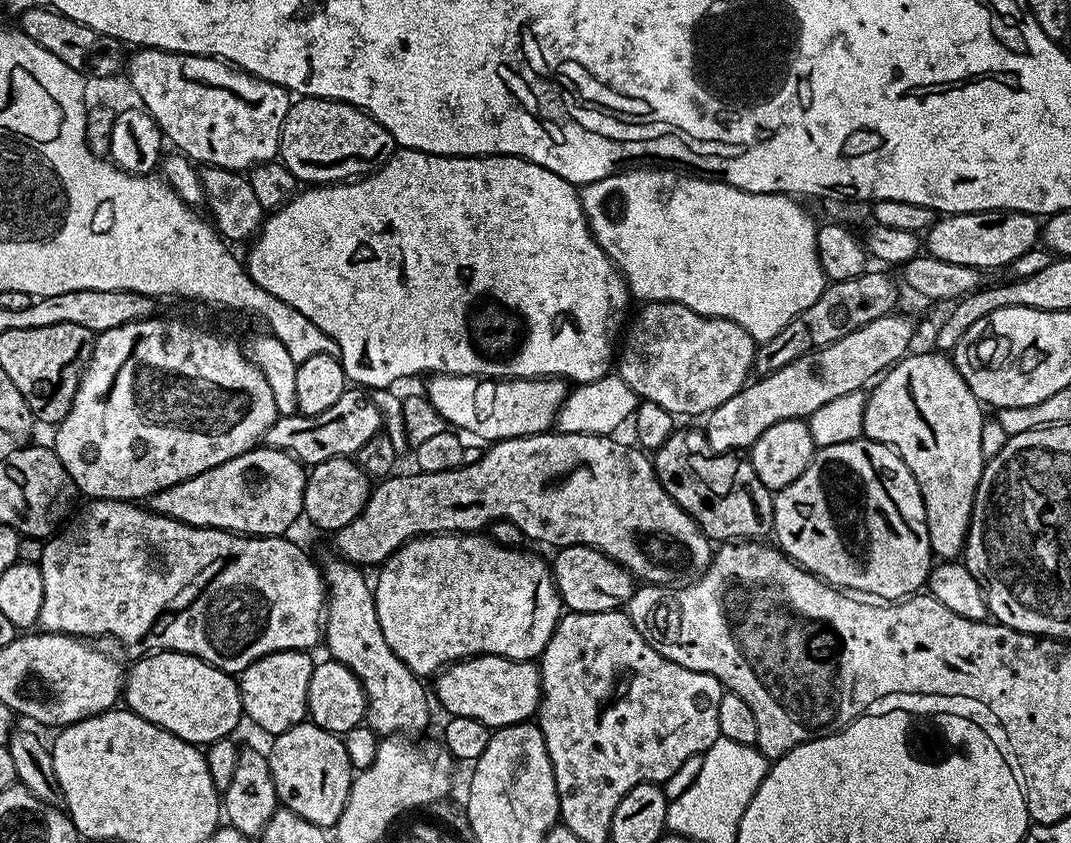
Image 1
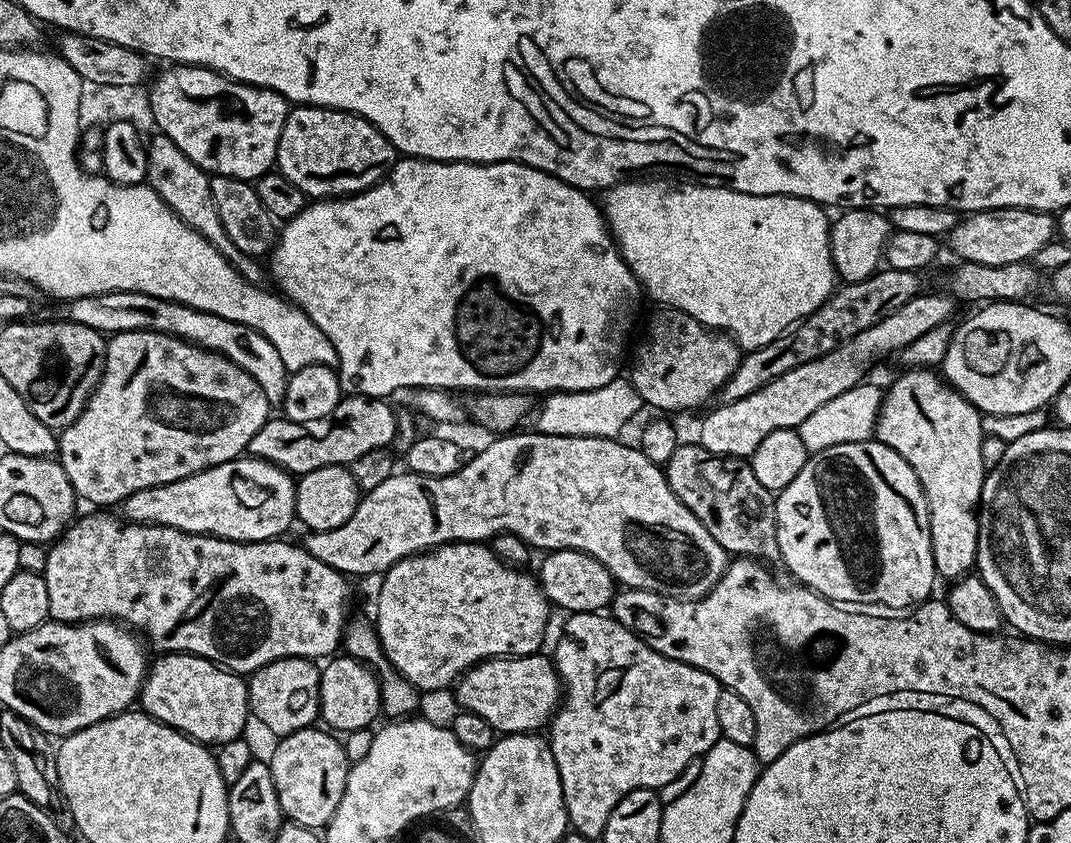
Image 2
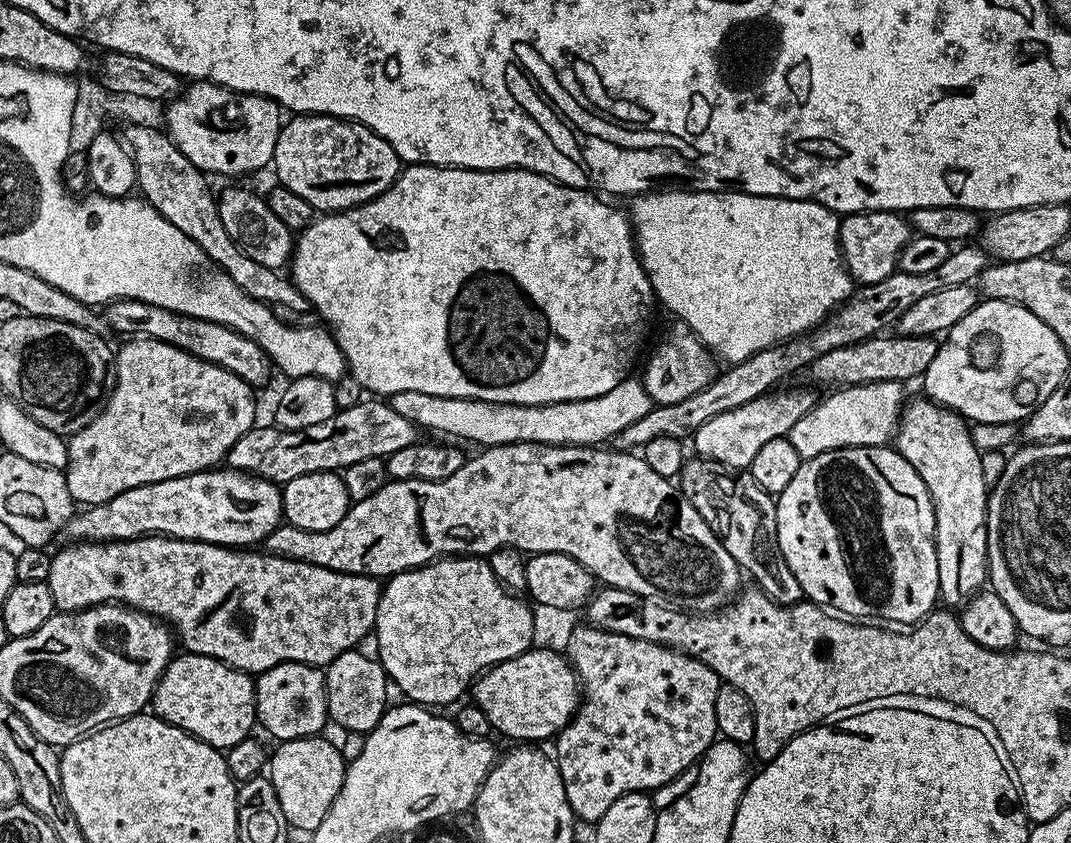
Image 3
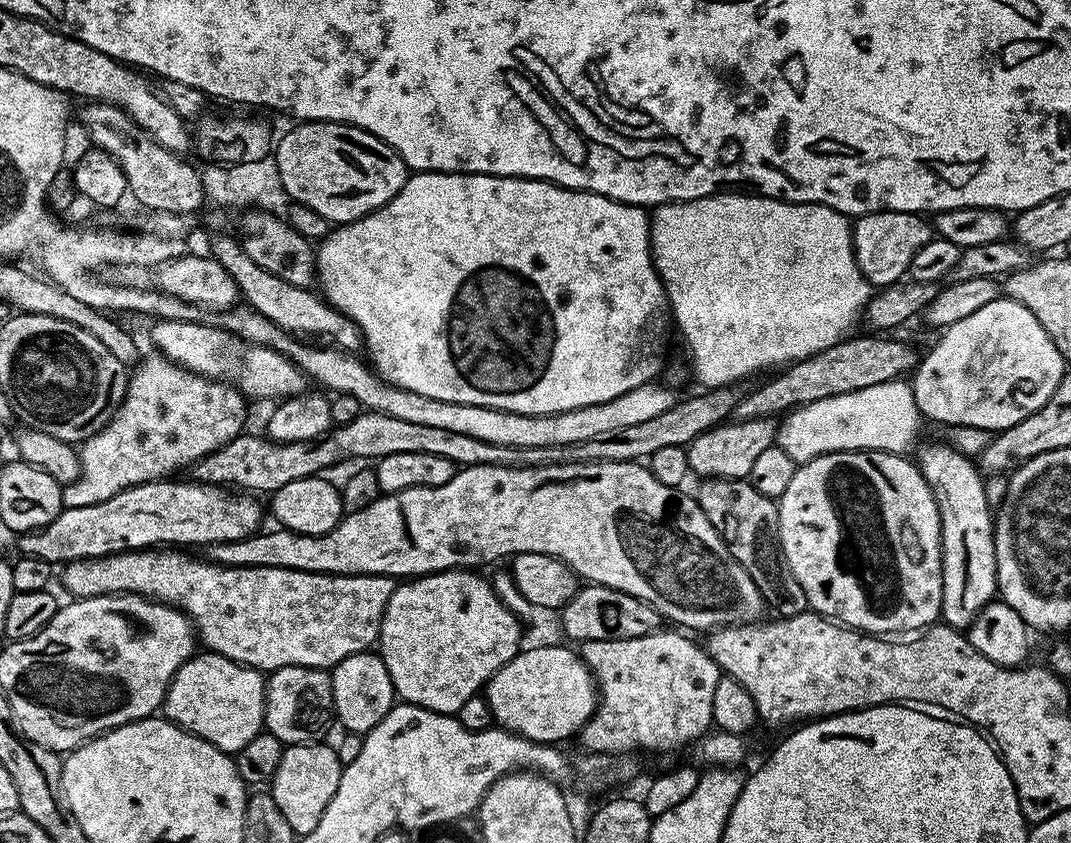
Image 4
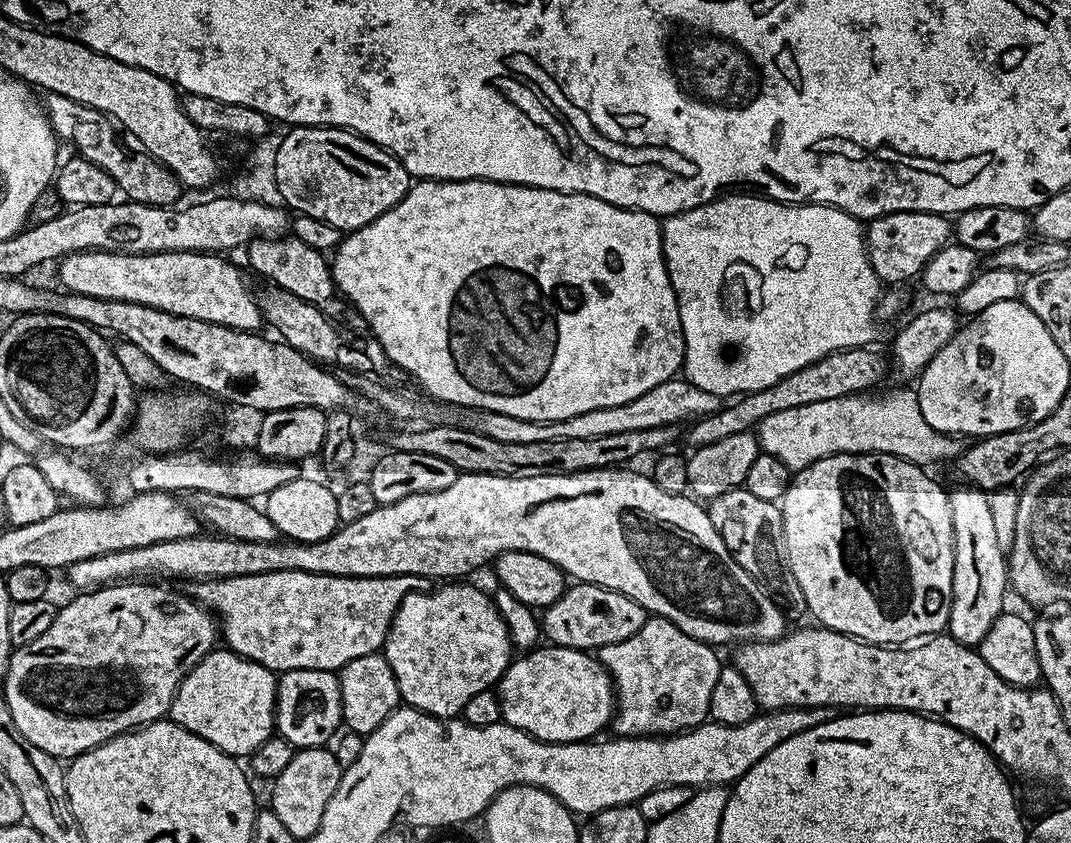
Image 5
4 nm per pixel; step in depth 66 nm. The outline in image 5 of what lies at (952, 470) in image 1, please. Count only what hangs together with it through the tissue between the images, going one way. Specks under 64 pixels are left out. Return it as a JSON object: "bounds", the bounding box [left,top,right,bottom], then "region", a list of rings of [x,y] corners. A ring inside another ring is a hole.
{"bounds":[947,486,1009,646],"region":[[[959,486],[948,492],[950,522],[954,522],[954,582],[947,635],[960,644],[979,646],[982,638],[1005,611],[1004,591],[1009,591],[1005,545],[1000,545],[996,516],[987,495],[978,488]]]}

